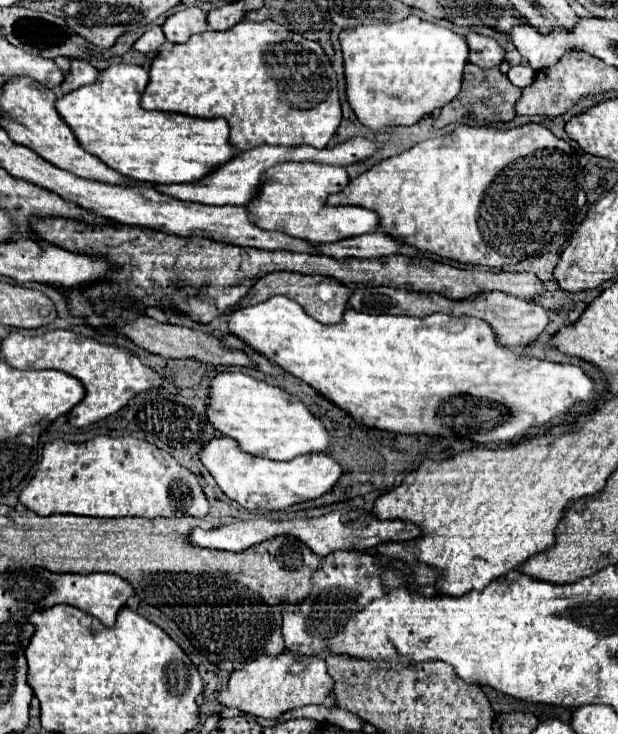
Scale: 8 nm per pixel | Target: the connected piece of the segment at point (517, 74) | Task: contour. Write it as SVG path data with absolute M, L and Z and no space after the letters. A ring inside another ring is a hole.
M523 62L523 64L511 66L507 72L507 78L519 88L527 88L535 80L535 70L527 62Z

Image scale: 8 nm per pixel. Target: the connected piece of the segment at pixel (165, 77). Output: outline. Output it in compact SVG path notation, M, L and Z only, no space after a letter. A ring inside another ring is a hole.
M241 20L239 24L235 24L233 28L225 30L225 32L201 32L201 34L193 34L189 38L189 42L185 44L175 44L173 50L165 52L157 52L153 64L151 64L151 78L149 78L149 86L141 96L141 104L145 110L161 110L161 112L179 112L179 114L187 114L187 116L197 116L197 118L225 118L231 126L231 144L237 146L237 150L249 150L261 144L279 144L279 146L299 146L299 144L309 144L313 148L325 148L329 144L329 140L333 138L333 134L337 132L337 126L341 122L341 100L339 100L339 90L337 90L337 74L327 58L327 54L323 52L323 48L317 42L311 42L307 38L303 38L301 34L295 34L291 30L285 30L285 26L277 26L275 22L251 22L251 20Z

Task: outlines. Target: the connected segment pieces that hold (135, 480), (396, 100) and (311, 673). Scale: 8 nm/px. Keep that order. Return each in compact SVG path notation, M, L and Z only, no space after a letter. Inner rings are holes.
M95 436L81 444L65 440L47 442L43 446L39 470L19 494L19 502L39 516L59 512L99 518L203 518L209 512L207 498L195 474L175 462L171 454L165 454L157 446L133 436Z
M407 16L405 20L391 24L365 24L346 28L339 34L339 40L343 50L343 60L345 60L347 100L353 106L359 122L369 126L371 130L381 130L393 124L411 126L421 116L431 114L435 108L445 106L459 94L463 68L469 56L469 46L463 36L443 26L421 20L419 16Z
M283 652L279 656L259 656L257 660L249 662L243 670L233 670L229 684L217 700L229 708L239 708L247 714L259 716L259 718L275 718L287 710L317 704L333 708L337 706L335 692L333 692L333 678L327 674L327 664L323 656L301 656ZM301 662L305 668L301 674L289 672L293 664Z

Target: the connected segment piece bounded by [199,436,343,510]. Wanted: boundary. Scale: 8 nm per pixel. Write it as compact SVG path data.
M213 438L199 454L203 466L211 472L219 488L237 504L249 510L285 510L293 504L321 498L343 476L343 468L327 454L307 454L289 462L275 462L239 450L233 438Z

